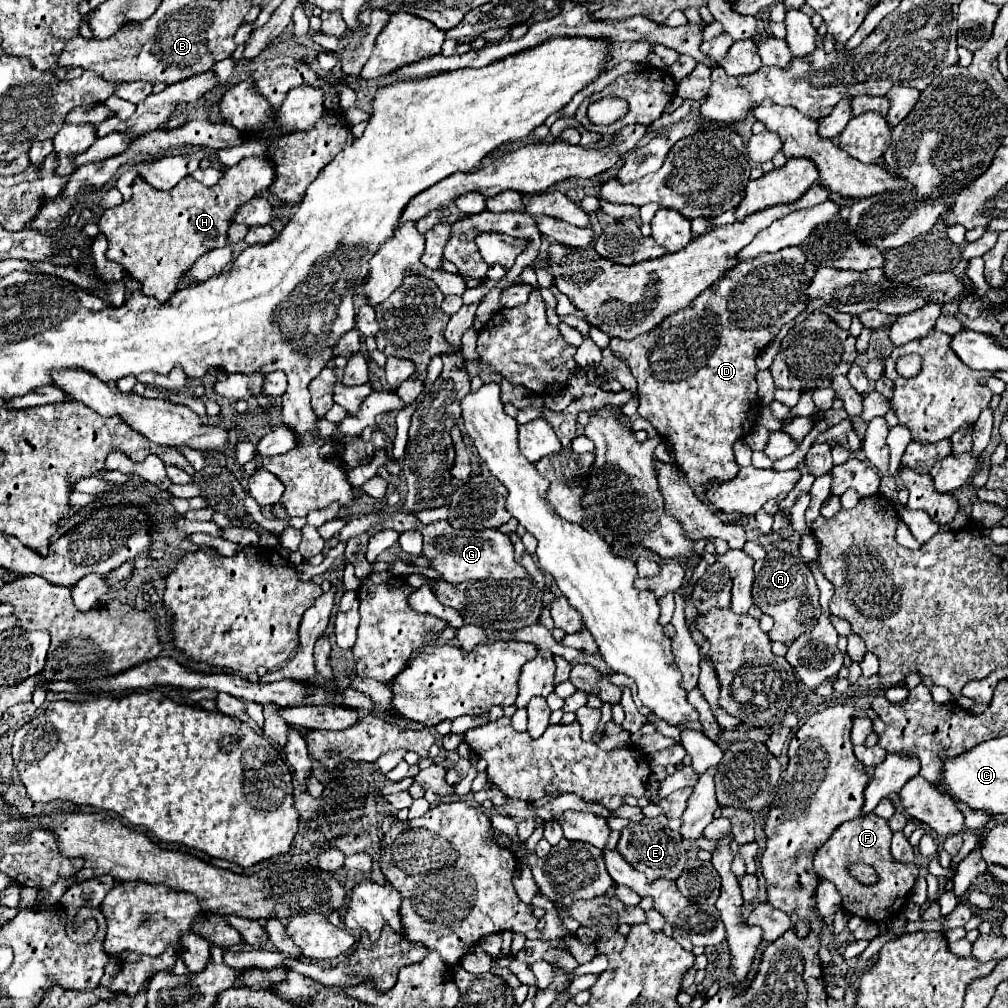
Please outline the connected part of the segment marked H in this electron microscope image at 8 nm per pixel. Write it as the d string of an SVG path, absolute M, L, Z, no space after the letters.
M249 156L227 168L221 182L203 186L191 176L173 190L155 190L143 178L133 182L133 198L117 208L109 208L99 218L99 228L107 236L107 260L117 262L141 284L145 296L166 302L177 291L181 276L199 256L227 244L227 228L235 210L273 184L273 166L267 158Z

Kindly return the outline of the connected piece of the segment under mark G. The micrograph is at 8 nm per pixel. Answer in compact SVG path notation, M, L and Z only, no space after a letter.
M439 520L421 528L423 534L423 556L427 556L433 564L431 568L437 570L445 582L461 584L467 580L515 580L515 578L529 578L527 570L513 560L513 542L509 536L497 530L453 530L447 520Z

